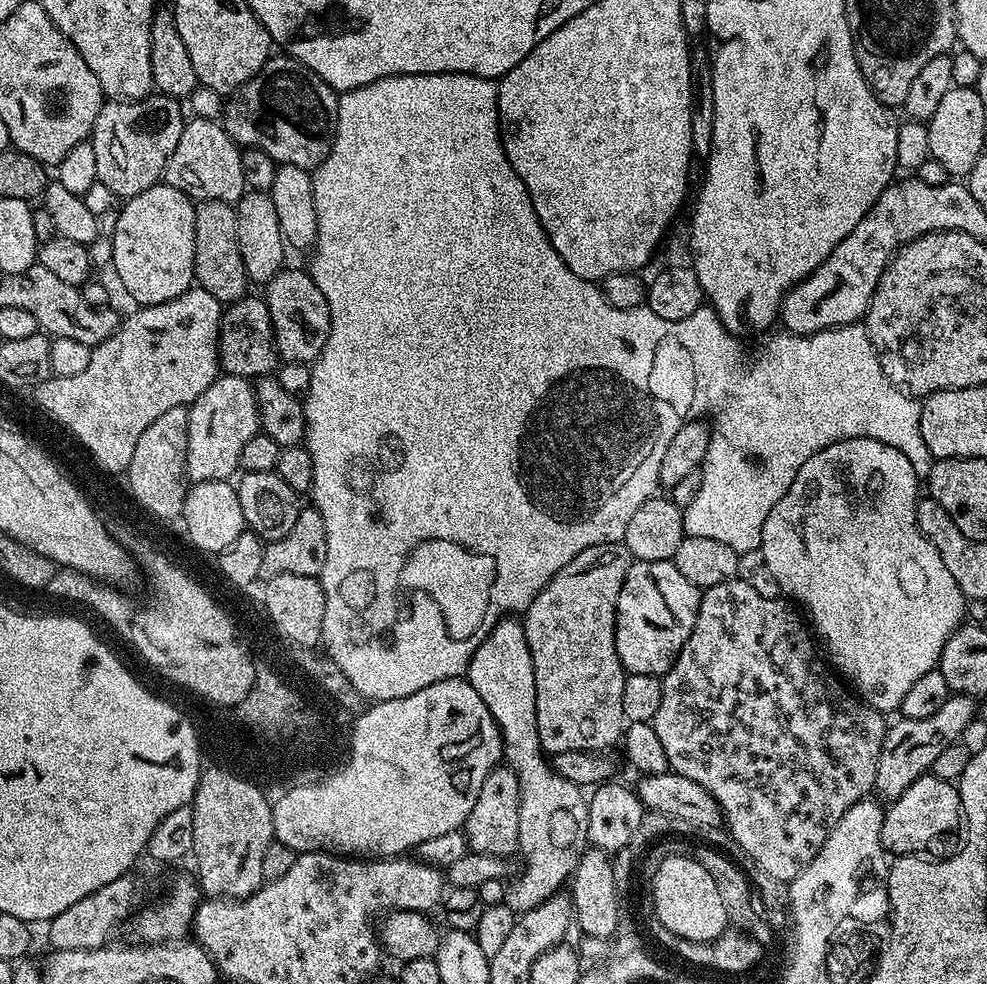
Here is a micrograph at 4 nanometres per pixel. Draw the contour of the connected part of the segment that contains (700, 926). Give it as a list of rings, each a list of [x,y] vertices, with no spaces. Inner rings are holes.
[[[691,855],[668,856],[657,866],[652,876],[650,901],[663,926],[682,938],[706,942],[729,931],[726,905],[722,902],[722,894],[718,894],[718,885]]]

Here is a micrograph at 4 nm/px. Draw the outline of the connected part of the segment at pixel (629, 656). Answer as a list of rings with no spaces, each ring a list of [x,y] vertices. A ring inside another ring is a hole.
[[[636,560],[630,566],[616,607],[616,649],[625,673],[662,678],[670,671],[694,630],[700,593],[671,560]]]

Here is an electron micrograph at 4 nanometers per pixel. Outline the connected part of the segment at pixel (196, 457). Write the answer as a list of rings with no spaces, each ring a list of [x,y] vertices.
[[[217,375],[216,381],[188,408],[188,449],[185,477],[192,484],[207,480],[231,481],[240,468],[242,450],[261,431],[255,387],[245,377]]]

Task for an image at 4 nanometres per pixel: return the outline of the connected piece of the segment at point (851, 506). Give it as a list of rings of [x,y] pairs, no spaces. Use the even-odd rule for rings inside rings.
[[[865,436],[835,440],[833,444],[818,450],[818,454],[808,456],[806,462],[802,462],[802,466],[794,474],[794,482],[790,482],[786,494],[782,494],[782,498],[774,502],[774,510],[770,510],[770,515],[766,517],[766,526],[762,526],[762,542],[758,549],[759,555],[764,555],[764,564],[768,567],[773,582],[785,592],[783,595],[793,596],[788,598],[795,601],[806,616],[808,611],[807,619],[826,653],[827,663],[851,685],[855,695],[865,704],[885,714],[895,713],[902,698],[906,698],[907,692],[910,691],[910,686],[914,686],[914,682],[918,682],[922,674],[933,671],[939,665],[942,646],[946,646],[950,634],[954,634],[954,630],[959,628],[965,619],[966,598],[958,582],[954,582],[950,570],[946,570],[938,550],[934,550],[934,546],[930,546],[927,538],[920,533],[916,517],[916,483],[918,477],[914,466],[910,466],[910,461],[907,460],[906,454],[902,454],[902,450],[894,450],[894,446],[886,446],[886,442],[878,442]]]

